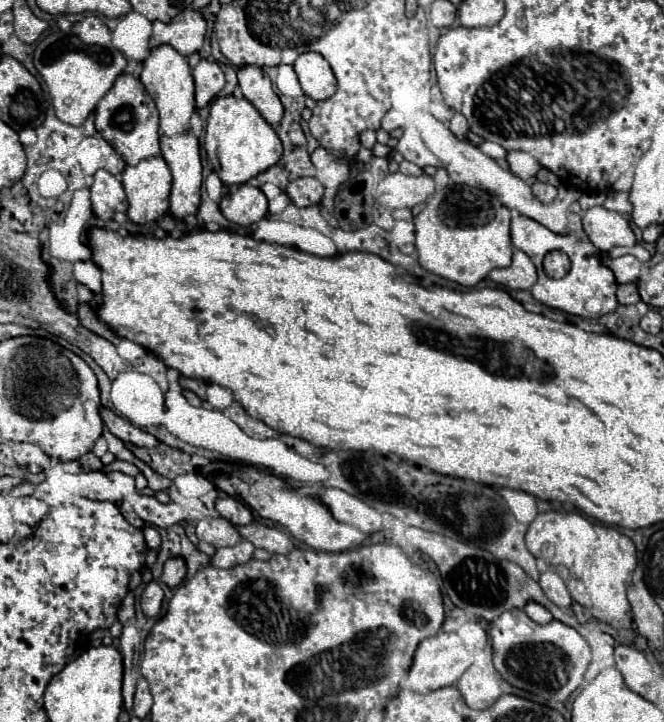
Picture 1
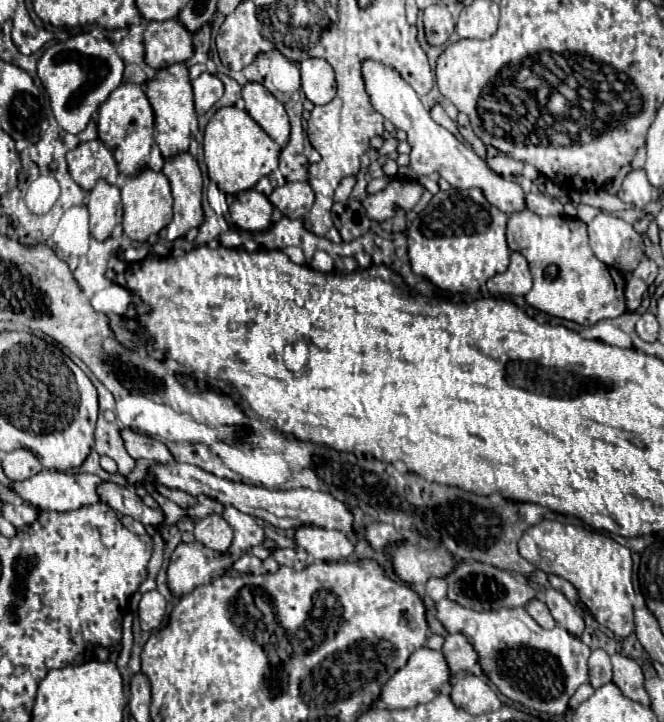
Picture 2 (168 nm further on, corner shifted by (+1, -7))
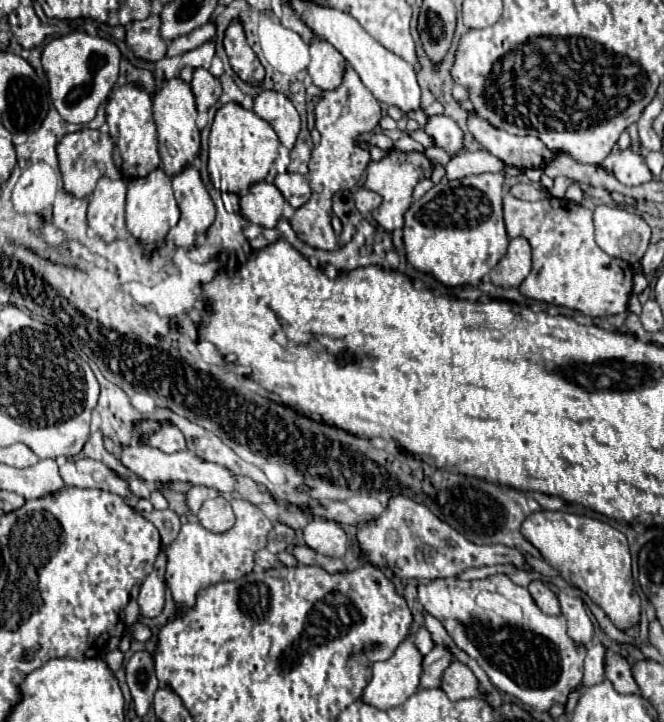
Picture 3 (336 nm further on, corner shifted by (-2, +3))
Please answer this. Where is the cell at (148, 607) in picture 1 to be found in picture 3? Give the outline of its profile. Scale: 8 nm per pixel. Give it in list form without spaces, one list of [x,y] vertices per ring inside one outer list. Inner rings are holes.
[[[161,552],[155,560],[155,570],[145,578],[140,586],[139,602],[141,616],[153,618],[159,616],[165,604],[165,564],[167,564],[167,556],[165,552]]]

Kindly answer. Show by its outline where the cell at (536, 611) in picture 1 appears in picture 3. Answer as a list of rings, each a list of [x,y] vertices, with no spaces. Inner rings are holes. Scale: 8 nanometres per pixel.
[[[533,580],[527,586],[529,594],[533,596],[535,604],[545,612],[545,614],[559,614],[559,600],[557,596],[547,588],[547,584],[543,584],[541,580]]]

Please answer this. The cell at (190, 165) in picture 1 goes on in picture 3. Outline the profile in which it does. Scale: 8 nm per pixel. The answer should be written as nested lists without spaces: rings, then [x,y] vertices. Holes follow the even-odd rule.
[[[187,166],[173,178],[175,200],[181,210],[179,224],[169,230],[169,238],[179,248],[193,248],[197,234],[205,234],[215,220],[215,204],[211,202],[199,172]]]

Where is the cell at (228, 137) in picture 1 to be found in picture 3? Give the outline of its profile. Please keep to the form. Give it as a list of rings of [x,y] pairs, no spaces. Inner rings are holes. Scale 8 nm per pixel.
[[[225,104],[217,110],[209,135],[208,172],[215,190],[222,193],[241,192],[261,182],[277,158],[279,138],[275,130],[255,112],[239,104]]]

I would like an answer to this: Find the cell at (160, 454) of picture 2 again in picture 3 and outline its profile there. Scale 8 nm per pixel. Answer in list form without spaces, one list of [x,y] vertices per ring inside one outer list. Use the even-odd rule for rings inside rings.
[[[163,426],[161,430],[153,432],[147,436],[147,444],[155,446],[163,452],[179,452],[179,450],[187,450],[185,444],[185,436],[177,426]]]

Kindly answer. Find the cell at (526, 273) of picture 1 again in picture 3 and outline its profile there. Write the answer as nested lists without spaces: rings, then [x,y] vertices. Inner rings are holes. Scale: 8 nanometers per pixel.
[[[511,238],[507,254],[491,270],[491,280],[497,286],[519,286],[531,272],[531,246],[525,238]]]

